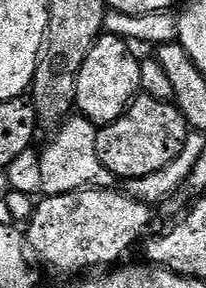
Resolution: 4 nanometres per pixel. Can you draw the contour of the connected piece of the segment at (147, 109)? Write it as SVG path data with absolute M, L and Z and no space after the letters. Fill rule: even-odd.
M145 92L129 103L123 116L119 116L114 122L102 125L98 129L99 158L103 162L103 167L109 169L113 174L114 179L136 180L149 176L153 172L159 172L171 160L175 160L183 152L184 141L187 140L190 131L190 124L182 114L180 107L172 101L163 98L153 98L152 95Z

